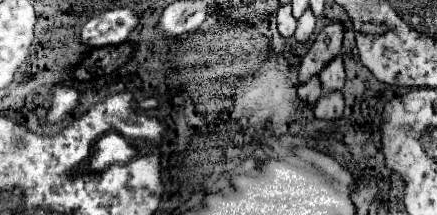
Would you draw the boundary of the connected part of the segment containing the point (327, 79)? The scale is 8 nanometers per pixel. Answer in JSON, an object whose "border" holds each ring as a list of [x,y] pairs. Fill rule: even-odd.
{"border":[[[337,55],[335,59],[331,59],[325,69],[321,69],[319,73],[319,79],[321,79],[321,85],[323,89],[329,89],[329,91],[335,91],[335,89],[343,89],[343,83],[345,83],[345,71],[343,71],[343,57]]]}

